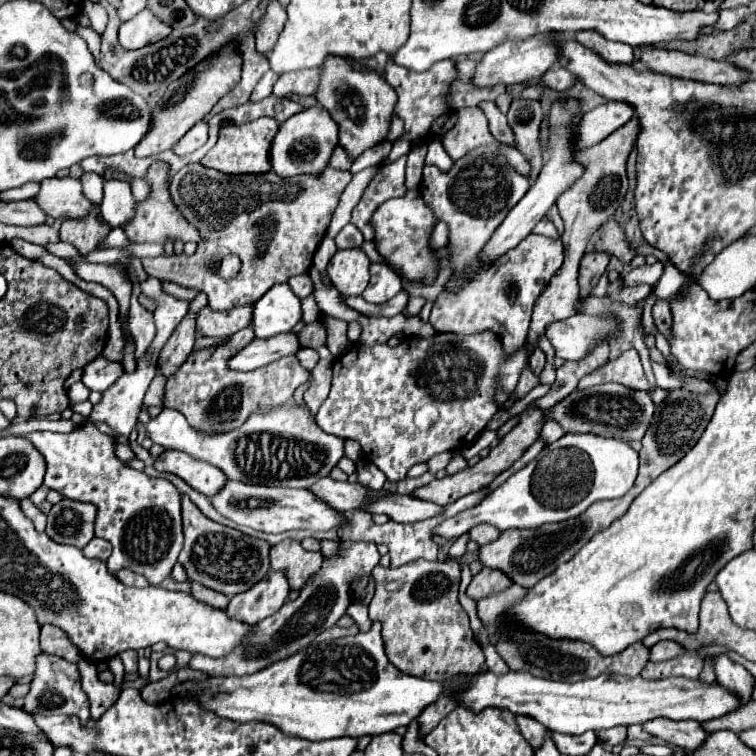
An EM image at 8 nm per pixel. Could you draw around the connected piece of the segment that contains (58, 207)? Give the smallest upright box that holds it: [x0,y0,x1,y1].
[35,177,91,219]

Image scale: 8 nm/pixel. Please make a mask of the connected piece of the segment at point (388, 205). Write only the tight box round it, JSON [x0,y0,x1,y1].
[373,191,437,283]

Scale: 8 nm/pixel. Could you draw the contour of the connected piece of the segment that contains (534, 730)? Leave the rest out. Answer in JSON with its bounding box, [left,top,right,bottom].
[515,715,545,749]

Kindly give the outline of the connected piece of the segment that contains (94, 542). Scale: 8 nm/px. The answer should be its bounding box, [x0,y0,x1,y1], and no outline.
[83,537,111,561]

